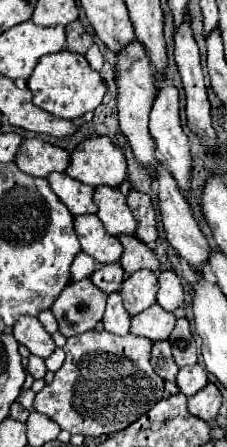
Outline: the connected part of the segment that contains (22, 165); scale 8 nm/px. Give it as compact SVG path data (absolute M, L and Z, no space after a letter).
M42 138L24 140L16 156L16 166L22 172L40 178L46 178L52 172L64 172L68 164L70 164L70 152Z

